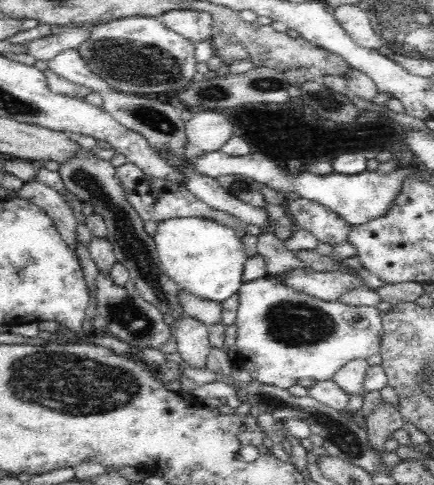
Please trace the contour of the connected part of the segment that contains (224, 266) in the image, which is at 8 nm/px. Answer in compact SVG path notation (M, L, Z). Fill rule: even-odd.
M170 218L158 223L153 239L165 273L198 298L222 302L244 283L247 256L240 233L233 228L204 218Z

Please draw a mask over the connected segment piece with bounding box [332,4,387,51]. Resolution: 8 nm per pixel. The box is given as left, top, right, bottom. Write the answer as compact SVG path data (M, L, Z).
M342 5L334 8L332 14L345 33L362 48L377 50L387 44L374 29L369 14L358 5Z

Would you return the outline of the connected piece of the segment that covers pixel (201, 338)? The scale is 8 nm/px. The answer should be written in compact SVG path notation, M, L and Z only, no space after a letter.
M184 315L183 317L176 318L172 333L177 338L177 352L182 356L182 361L192 367L206 367L208 354L210 354L209 328L203 322L200 322L200 319Z

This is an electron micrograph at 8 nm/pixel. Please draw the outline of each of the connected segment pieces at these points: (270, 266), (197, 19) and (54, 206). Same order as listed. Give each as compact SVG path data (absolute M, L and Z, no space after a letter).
M274 232L260 233L256 249L266 261L266 275L276 277L296 268L307 268L304 262L298 260L294 251L284 247L283 241Z
M172 10L164 16L159 16L163 25L179 34L182 38L189 40L192 44L206 42L212 33L212 18L204 12L192 12L192 10Z
M37 175L26 181L16 192L16 196L42 208L50 216L59 233L63 235L68 248L74 251L77 257L77 246L80 244L76 230L78 222L64 197L54 188L38 180Z

